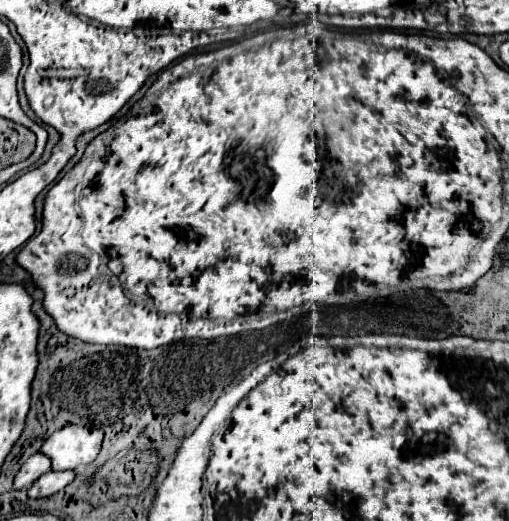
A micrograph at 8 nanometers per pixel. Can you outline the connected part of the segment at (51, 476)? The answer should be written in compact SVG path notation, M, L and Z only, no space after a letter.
M60 471L60 473L44 473L30 489L28 489L28 497L30 499L40 499L40 497L50 497L54 493L58 493L60 489L64 489L68 483L72 483L76 473L70 471Z

